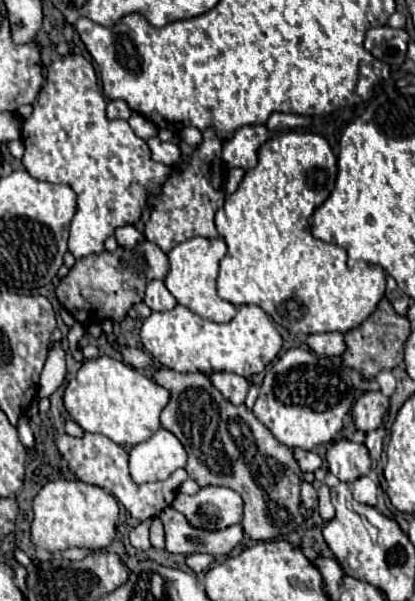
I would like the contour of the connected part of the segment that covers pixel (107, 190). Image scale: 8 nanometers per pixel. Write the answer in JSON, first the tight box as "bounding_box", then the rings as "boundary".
{"bounding_box":[22,55,172,259],"boundary":[[[64,55],[52,61],[44,87],[40,89],[34,103],[34,111],[22,125],[22,141],[26,145],[26,153],[22,157],[26,171],[34,179],[68,185],[78,197],[76,215],[72,219],[68,239],[68,251],[76,259],[92,253],[102,253],[104,239],[114,235],[116,227],[126,223],[134,225],[140,219],[142,209],[146,207],[148,193],[158,193],[168,173],[172,173],[170,167],[152,161],[146,141],[140,139],[126,121],[106,117],[106,101],[102,91],[98,89],[96,71],[92,63],[86,61],[82,55]]]}

